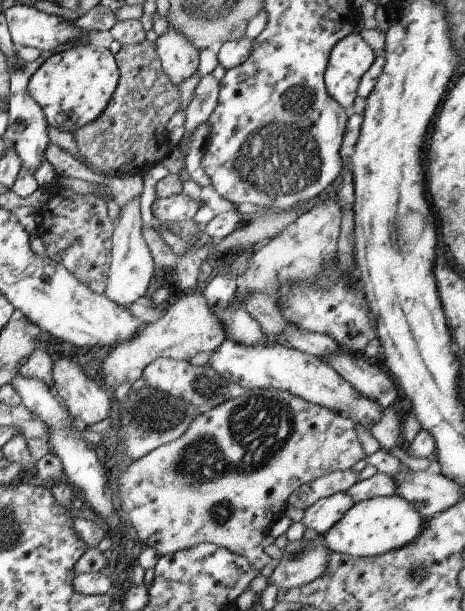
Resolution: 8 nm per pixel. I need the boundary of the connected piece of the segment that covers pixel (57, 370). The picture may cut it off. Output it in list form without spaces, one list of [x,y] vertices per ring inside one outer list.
[[[59,358],[53,361],[51,372],[51,390],[63,400],[73,422],[88,426],[109,416],[109,395],[85,377],[76,362]]]

